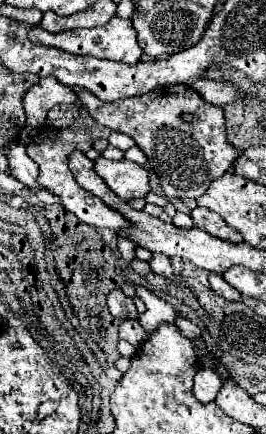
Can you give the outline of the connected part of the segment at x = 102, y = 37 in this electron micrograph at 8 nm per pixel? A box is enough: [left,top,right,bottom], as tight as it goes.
[29,18,141,64]

